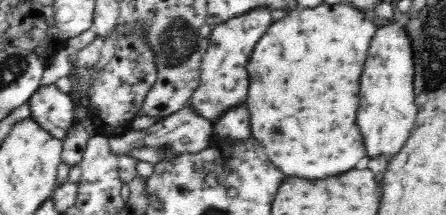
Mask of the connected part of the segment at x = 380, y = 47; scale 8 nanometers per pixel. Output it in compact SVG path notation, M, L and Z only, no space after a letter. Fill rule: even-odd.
M395 21L376 29L367 63L361 75L361 93L357 109L357 125L370 159L389 155L394 158L405 149L414 129L418 110L414 98L413 58L411 44L403 28Z

